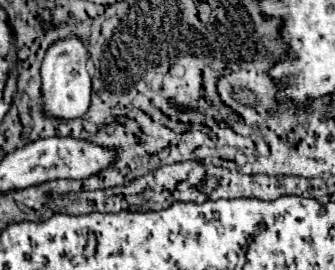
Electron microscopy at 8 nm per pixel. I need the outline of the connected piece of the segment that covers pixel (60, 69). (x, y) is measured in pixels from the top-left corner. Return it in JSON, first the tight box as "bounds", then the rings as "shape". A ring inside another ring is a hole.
{"bounds":[42,36,90,118],"shape":[[[70,36],[54,42],[42,60],[42,96],[44,112],[52,118],[80,118],[90,106],[90,74],[86,70],[88,50],[78,36]]]}

